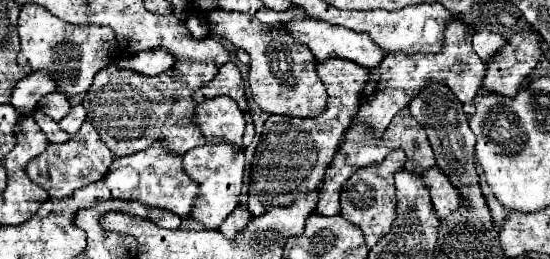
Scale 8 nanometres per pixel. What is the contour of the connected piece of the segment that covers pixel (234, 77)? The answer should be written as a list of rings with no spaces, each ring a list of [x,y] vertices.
[[[229,62],[229,64],[221,66],[217,76],[211,82],[203,84],[199,90],[193,92],[193,100],[195,100],[195,104],[203,104],[205,100],[215,98],[215,94],[227,94],[229,98],[233,98],[239,104],[239,108],[241,108],[241,112],[247,120],[245,146],[249,146],[251,140],[253,140],[253,120],[251,120],[251,112],[249,112],[249,106],[247,106],[247,98],[245,98],[243,74],[235,64]]]

